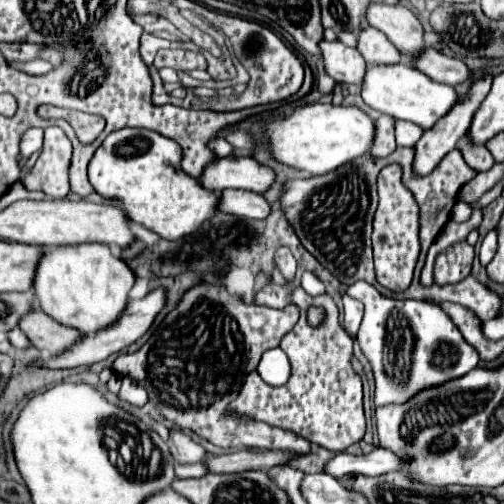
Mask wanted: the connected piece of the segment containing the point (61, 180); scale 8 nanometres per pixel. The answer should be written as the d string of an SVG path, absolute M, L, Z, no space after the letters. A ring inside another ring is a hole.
M59 127L45 129L45 141L37 163L19 179L29 191L43 191L49 199L65 199L69 195L69 161L71 141Z

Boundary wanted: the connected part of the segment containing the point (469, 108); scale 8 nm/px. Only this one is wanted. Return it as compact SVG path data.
M483 75L481 79L477 79L471 89L467 91L465 97L461 97L459 105L453 105L453 109L449 109L447 117L441 117L441 121L437 121L437 125L433 125L433 129L429 129L429 133L423 133L423 137L419 139L419 143L415 145L415 163L413 163L413 169L417 175L427 175L431 173L437 163L457 147L457 141L459 137L463 137L467 131L469 131L469 125L473 121L473 115L477 111L477 107L481 105L481 101L485 99L485 95L489 93L491 89L491 79L493 75Z

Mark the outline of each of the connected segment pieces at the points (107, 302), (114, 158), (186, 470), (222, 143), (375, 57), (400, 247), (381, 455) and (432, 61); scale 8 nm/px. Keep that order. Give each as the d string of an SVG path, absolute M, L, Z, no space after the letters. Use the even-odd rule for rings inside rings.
M103 243L59 245L47 249L33 279L35 297L41 309L61 325L79 329L85 335L91 335L117 321L127 305L127 295L133 283L133 271Z
M125 127L121 131L113 131L107 135L101 147L93 153L87 167L87 175L95 193L99 193L105 201L117 199L119 207L125 211L129 221L143 225L145 229L157 233L163 239L179 239L197 231L203 221L207 221L209 217L213 217L213 213L217 213L217 197L219 197L215 191L207 191L205 187L201 189L197 179L185 175L179 167L179 161L181 149L179 145L175 145L175 141L141 127Z
M197 463L197 465L175 465L177 477L199 477L199 475L205 475L205 473L207 473L207 469L201 463Z
M217 137L210 140L208 147L213 151L219 158L231 156L231 151L233 147L222 137Z
M367 23L357 31L357 51L363 55L367 65L391 65L401 61L399 49L379 29L373 29Z
M387 165L379 173L379 207L373 221L373 253L377 281L391 291L405 291L411 285L419 257L419 209L413 193L401 183L401 165Z
M373 449L367 455L349 455L349 453L337 453L327 465L325 473L331 473L331 477L339 479L345 475L383 475L389 471L397 471L405 465L403 459L399 459L395 453L387 449Z
M425 47L421 53L417 53L417 57L411 59L411 63L413 67L423 71L427 77L431 77L437 83L455 87L469 79L469 69L463 61L439 53L433 47Z

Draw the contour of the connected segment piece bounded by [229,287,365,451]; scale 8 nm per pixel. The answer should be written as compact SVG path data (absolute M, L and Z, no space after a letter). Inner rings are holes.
M295 287L291 293L291 303L299 307L299 321L295 329L281 341L281 349L291 363L289 381L281 387L271 387L259 379L257 371L253 371L247 375L237 399L231 401L229 409L255 421L263 421L271 427L293 431L295 435L301 435L329 451L345 451L349 445L359 443L365 435L362 381L351 367L353 341L339 325L337 305L329 295L309 297L301 287ZM309 305L325 307L327 319L321 327L307 325Z

